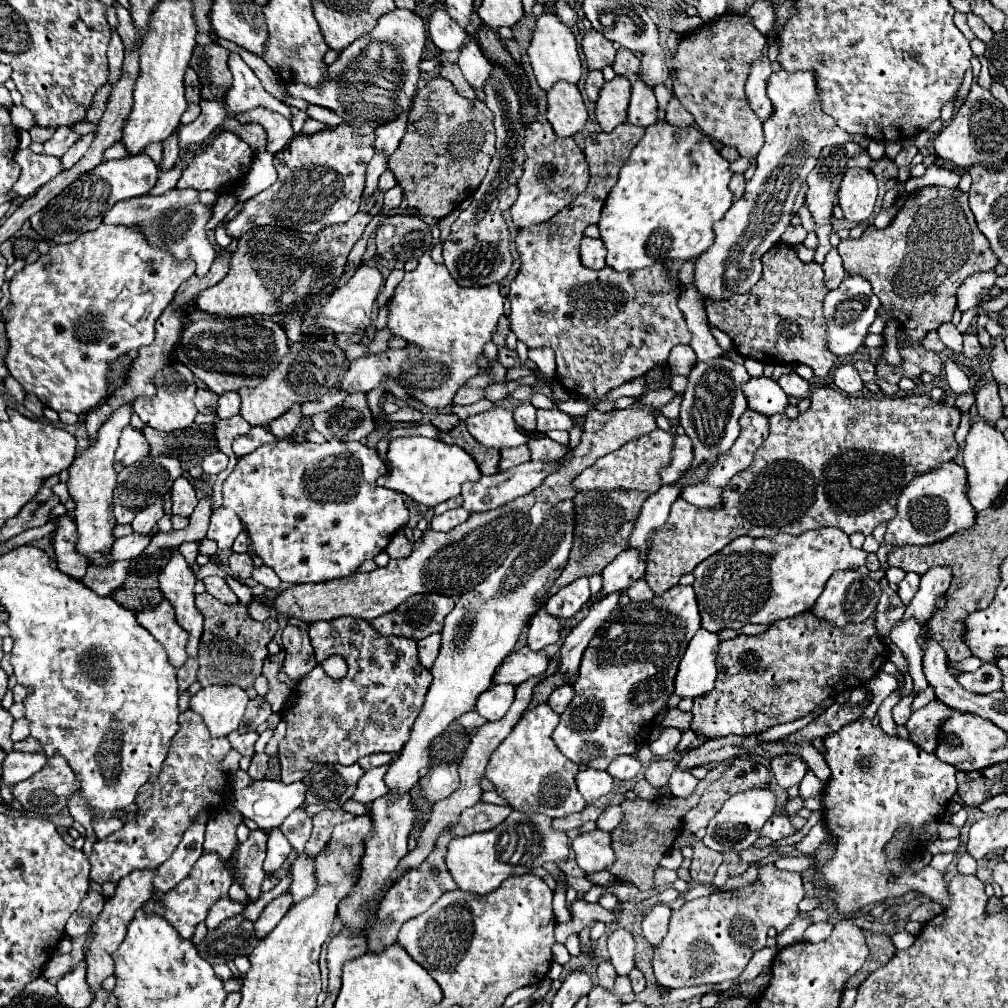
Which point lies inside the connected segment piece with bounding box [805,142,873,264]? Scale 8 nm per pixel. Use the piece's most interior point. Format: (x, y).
(824, 180)

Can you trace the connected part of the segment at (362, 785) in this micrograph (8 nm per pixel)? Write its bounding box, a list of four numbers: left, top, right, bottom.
[351,766,389,806]

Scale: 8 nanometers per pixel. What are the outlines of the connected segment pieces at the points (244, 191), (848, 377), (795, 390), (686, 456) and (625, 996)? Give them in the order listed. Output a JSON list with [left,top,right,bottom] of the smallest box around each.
[[237,150,277,200],[833,362,865,394],[779,372,811,400],[659,434,693,486],[613,976,635,1002]]

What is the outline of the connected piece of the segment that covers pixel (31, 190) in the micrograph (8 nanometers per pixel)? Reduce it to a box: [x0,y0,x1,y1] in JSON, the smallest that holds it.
[13,148,63,198]

